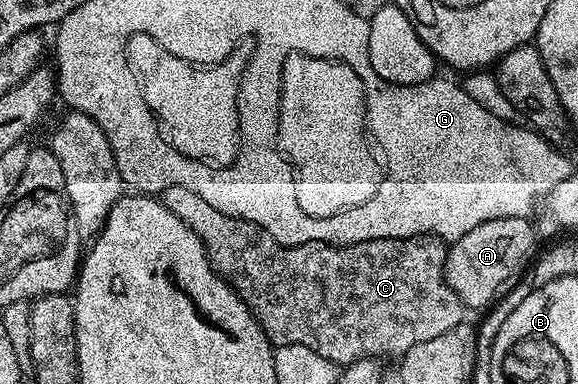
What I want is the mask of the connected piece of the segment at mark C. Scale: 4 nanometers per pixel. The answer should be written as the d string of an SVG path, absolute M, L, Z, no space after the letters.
M170 187L162 194L162 200L167 209L174 211L174 215L178 215L178 219L182 219L182 223L186 223L186 227L190 227L194 231L194 235L198 235L198 239L202 239L202 243L206 247L208 262L231 285L232 290L246 303L246 307L250 307L250 311L258 319L262 331L273 346L302 344L310 347L310 351L318 351L318 355L330 359L337 367L345 367L354 364L356 360L399 358L406 351L410 351L410 347L418 347L418 343L426 343L429 339L435 339L437 335L443 335L444 332L450 331L450 327L458 327L465 320L464 305L458 299L458 295L454 295L452 288L444 281L444 264L448 254L448 245L441 237L435 235L400 236L398 239L370 239L366 243L354 243L353 245L327 245L321 241L311 241L305 245L280 245L262 227L258 227L246 219L222 215L222 211L210 207L210 203L206 203L206 199L202 199L200 195L194 195L194 191L190 191L186 187Z

